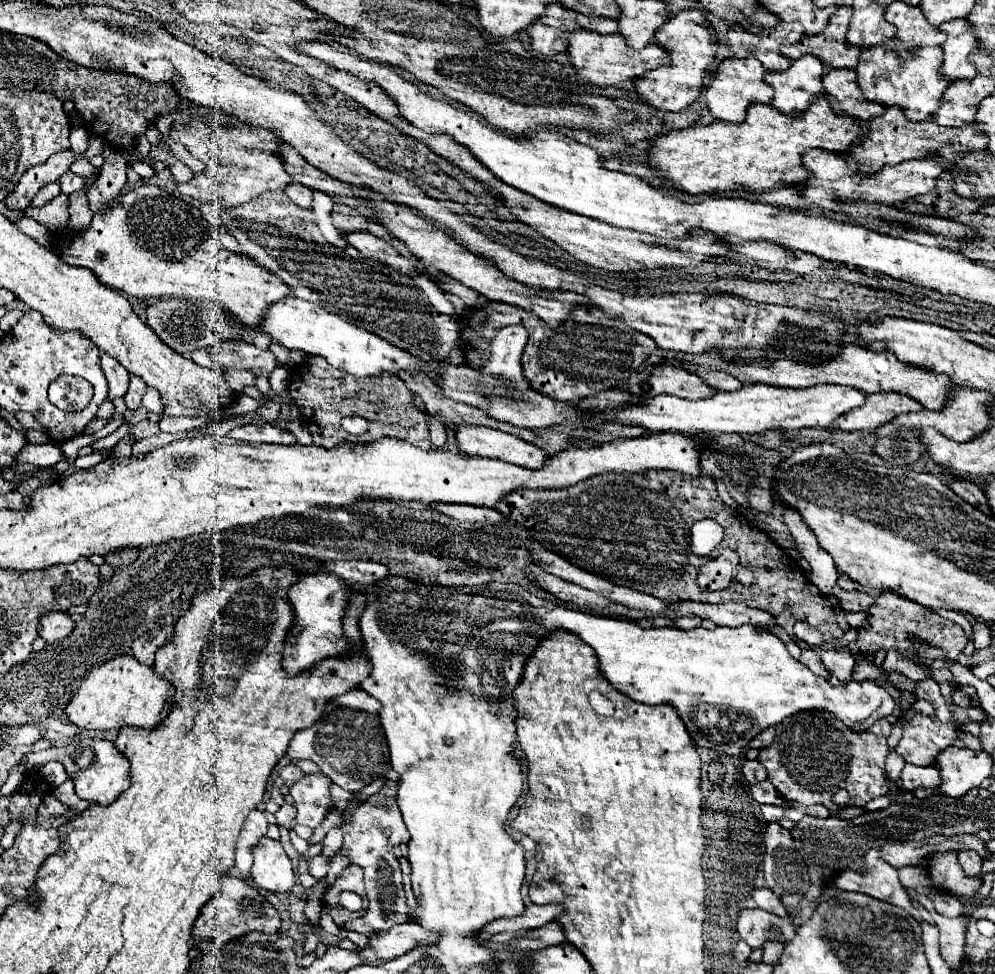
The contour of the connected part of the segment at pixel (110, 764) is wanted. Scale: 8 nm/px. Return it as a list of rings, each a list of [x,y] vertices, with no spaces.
[[[80,739],[66,747],[38,751],[38,757],[50,757],[64,763],[68,777],[74,781],[76,795],[96,805],[110,805],[130,785],[130,763],[122,757],[114,743],[104,739]]]

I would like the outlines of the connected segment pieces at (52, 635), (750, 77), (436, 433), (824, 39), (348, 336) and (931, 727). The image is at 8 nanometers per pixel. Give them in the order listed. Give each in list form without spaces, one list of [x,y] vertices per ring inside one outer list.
[[[48,613],[40,619],[38,633],[46,643],[58,643],[64,637],[68,637],[72,629],[74,629],[74,621],[70,619],[68,613]]]
[[[746,57],[746,59],[724,59],[716,71],[712,81],[706,85],[706,105],[714,119],[728,121],[728,123],[742,123],[744,113],[752,103],[768,103],[772,99],[772,87],[764,83],[764,73],[766,69],[756,57]]]
[[[427,414],[427,423],[430,432],[430,440],[436,447],[442,447],[448,441],[448,433],[445,424]]]
[[[850,7],[836,9],[836,13],[828,21],[828,27],[820,35],[802,37],[794,45],[784,45],[780,53],[788,59],[814,55],[820,57],[820,61],[824,61],[824,65],[830,69],[842,69],[842,67],[854,69],[858,65],[858,57],[862,51],[856,47],[848,47],[844,41],[850,15],[852,15]]]
[[[286,297],[276,303],[272,303],[266,311],[264,317],[258,325],[258,329],[266,335],[272,337],[272,341],[280,343],[286,349],[294,351],[304,351],[308,355],[320,355],[324,357],[332,367],[342,369],[354,377],[374,377],[380,373],[390,373],[394,375],[400,369],[414,369],[418,371],[418,365],[430,367],[440,371],[440,363],[424,363],[416,359],[414,355],[390,345],[382,337],[368,333],[348,321],[344,321],[338,315],[328,313],[320,305],[296,299],[296,297]]]
[[[914,713],[904,725],[904,733],[896,747],[896,753],[902,755],[906,763],[930,767],[936,763],[936,753],[950,747],[958,737],[958,731],[960,727],[956,725],[944,725],[936,717]]]

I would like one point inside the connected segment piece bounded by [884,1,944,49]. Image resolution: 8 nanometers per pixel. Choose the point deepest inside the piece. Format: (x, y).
(913, 31)

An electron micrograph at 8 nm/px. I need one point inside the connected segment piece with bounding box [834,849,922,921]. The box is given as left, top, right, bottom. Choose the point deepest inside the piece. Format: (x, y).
(877, 879)

